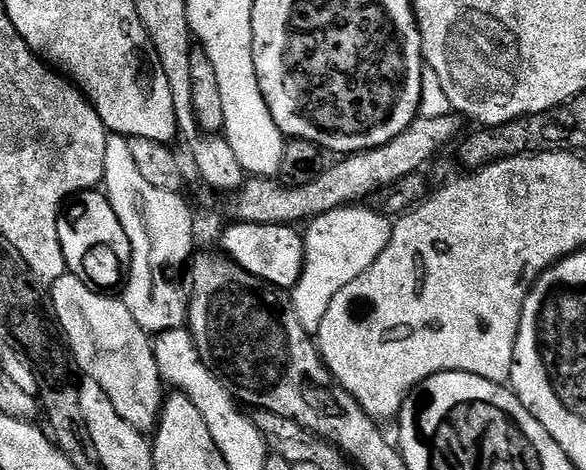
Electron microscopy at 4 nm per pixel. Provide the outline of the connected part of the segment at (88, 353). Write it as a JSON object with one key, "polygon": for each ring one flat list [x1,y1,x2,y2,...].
{"polygon":[[65,275,58,278,50,286,50,296,77,370,84,377,94,379,94,383,110,395,114,411,118,411,130,427,142,434,151,434,160,420,160,411,166,400,153,338,144,334,135,315,122,302,115,301,112,298,115,296,93,289,78,277]]}

